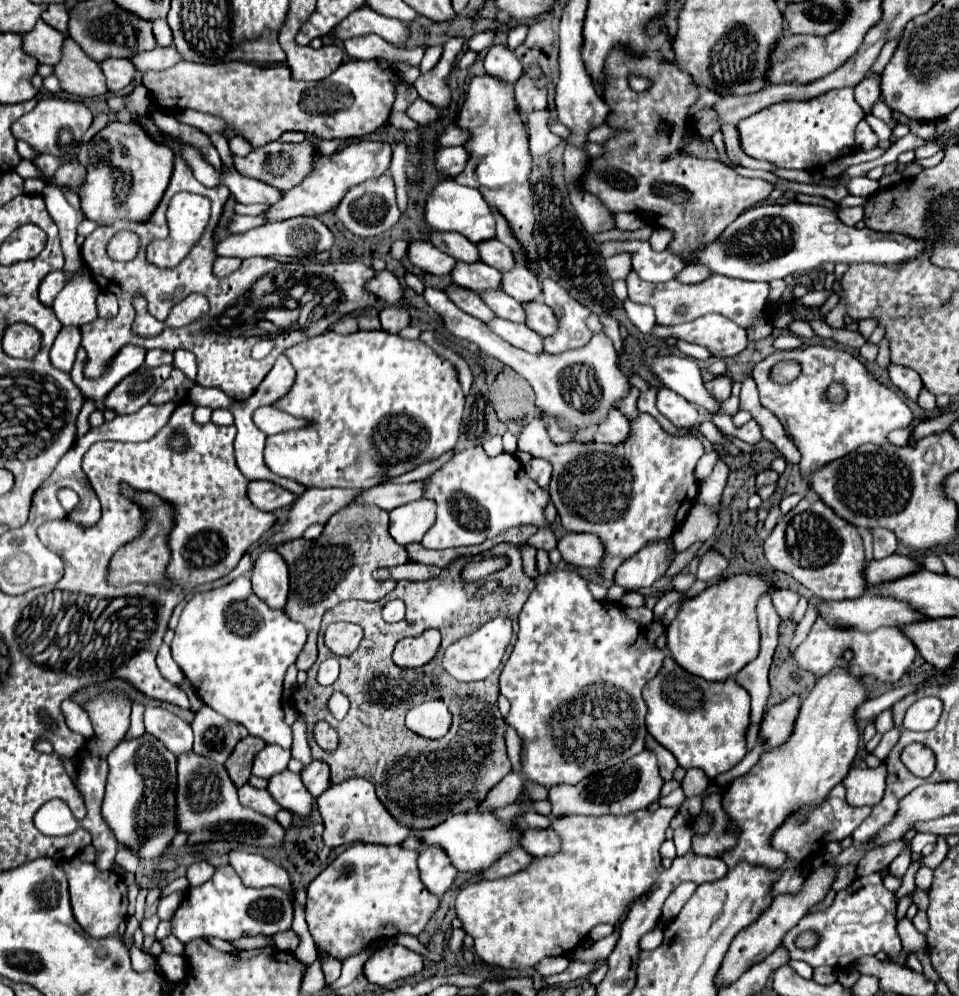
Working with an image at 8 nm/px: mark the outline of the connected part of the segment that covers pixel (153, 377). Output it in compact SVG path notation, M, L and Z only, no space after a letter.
M158 366L158 368L138 368L128 382L120 382L112 394L108 394L108 402L104 406L114 410L116 414L132 414L138 412L142 406L148 404L156 388L170 376L172 366Z

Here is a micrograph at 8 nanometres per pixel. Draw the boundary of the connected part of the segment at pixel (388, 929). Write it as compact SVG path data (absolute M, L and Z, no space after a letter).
M354 844L348 846L324 872L320 872L308 886L308 904L306 904L306 922L316 946L324 948L332 956L346 960L362 952L364 946L390 940L396 934L414 934L418 936L432 914L438 908L438 898L428 894L420 882L418 870L418 852L402 850L400 846L376 846L376 844Z

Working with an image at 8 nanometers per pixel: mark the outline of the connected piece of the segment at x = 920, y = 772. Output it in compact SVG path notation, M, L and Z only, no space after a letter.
M920 744L906 746L902 752L902 762L918 778L928 778L930 772L934 771L934 764L936 764L932 750L928 750L928 746L920 746Z

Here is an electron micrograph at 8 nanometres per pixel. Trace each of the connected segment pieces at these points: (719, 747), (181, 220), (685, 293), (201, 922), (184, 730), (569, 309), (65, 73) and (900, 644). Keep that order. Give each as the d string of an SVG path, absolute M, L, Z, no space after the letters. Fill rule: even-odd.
M668 656L660 672L644 688L642 696L648 706L648 732L676 756L682 768L702 768L706 776L714 780L746 756L744 734L750 718L750 694L736 686L732 678L724 682L708 682L684 670L682 680L682 668ZM722 696L726 698L718 700Z
M178 192L172 196L168 210L166 210L166 222L170 228L170 235L164 240L154 241L147 246L146 254L148 262L162 268L174 268L184 254L190 250L192 244L198 242L202 230L206 228L210 218L210 202L204 196L192 194L192 192Z
M630 272L626 278L628 284L628 298L636 304L648 304L654 308L656 314L656 324L660 326L674 326L678 322L690 322L696 320L704 314L718 312L730 320L734 320L738 326L746 328L754 322L756 316L770 316L770 306L768 304L768 284L766 282L744 282L738 278L724 278L724 276L712 276L700 284L680 284L676 280L664 282L664 284L652 284L636 278L636 274ZM684 308L684 314L678 314L676 310Z
M230 864L220 866L214 876L198 886L198 888L190 888L190 892L186 892L184 902L180 904L180 908L176 910L174 918L172 918L172 934L180 940L180 942L192 942L196 938L202 936L216 936L222 940L236 940L240 936L274 936L278 932L286 932L292 926L294 920L294 892L290 888L278 888L278 886L264 886L264 888L250 888L244 886L240 876L232 870Z
M146 708L144 724L146 732L158 738L176 758L192 752L192 728L176 714L162 708Z
M550 278L542 282L544 290L544 304L552 308L558 330L552 336L544 336L544 350L550 354L560 354L566 350L582 348L592 338L590 328L586 326L586 318L590 316L590 310L580 306L562 286L556 286Z
M66 38L62 44L62 58L54 64L54 76L60 80L62 90L76 96L100 96L108 92L100 66L72 38Z
M822 618L814 622L808 638L794 652L796 668L802 672L812 672L816 680L826 676L832 668L844 668L856 678L868 676L880 684L898 684L912 666L914 658L916 658L914 644L898 628L878 628L874 632L840 630L840 628L830 628ZM846 650L852 652L852 658L848 662L844 660Z

